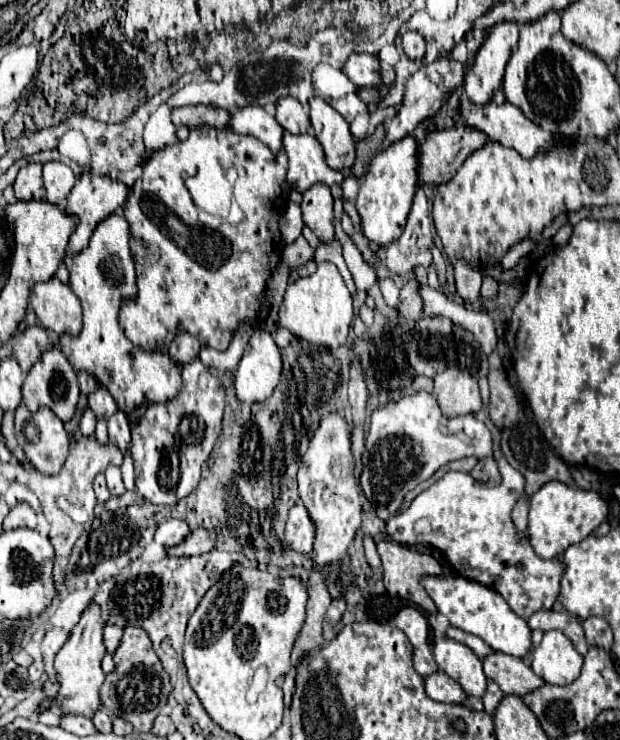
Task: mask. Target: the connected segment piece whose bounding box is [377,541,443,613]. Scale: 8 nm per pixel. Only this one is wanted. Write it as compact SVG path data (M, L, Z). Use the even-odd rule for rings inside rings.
M379 541L377 543L377 551L379 551L381 563L383 563L383 583L385 583L385 589L391 595L399 595L399 597L407 599L409 603L419 605L427 613L435 613L435 603L431 603L429 595L423 591L423 587L419 587L419 575L439 575L439 571L443 571L441 565L431 555L413 551L407 545L399 545L395 541Z

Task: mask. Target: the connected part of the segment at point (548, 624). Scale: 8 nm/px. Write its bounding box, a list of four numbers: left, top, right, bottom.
[529,611,589,655]

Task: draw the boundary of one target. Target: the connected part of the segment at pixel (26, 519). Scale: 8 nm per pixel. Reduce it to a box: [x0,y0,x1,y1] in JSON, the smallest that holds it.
[3,503,37,529]

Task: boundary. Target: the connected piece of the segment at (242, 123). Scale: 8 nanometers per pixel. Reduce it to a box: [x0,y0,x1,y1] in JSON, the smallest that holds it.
[229,105,283,151]

